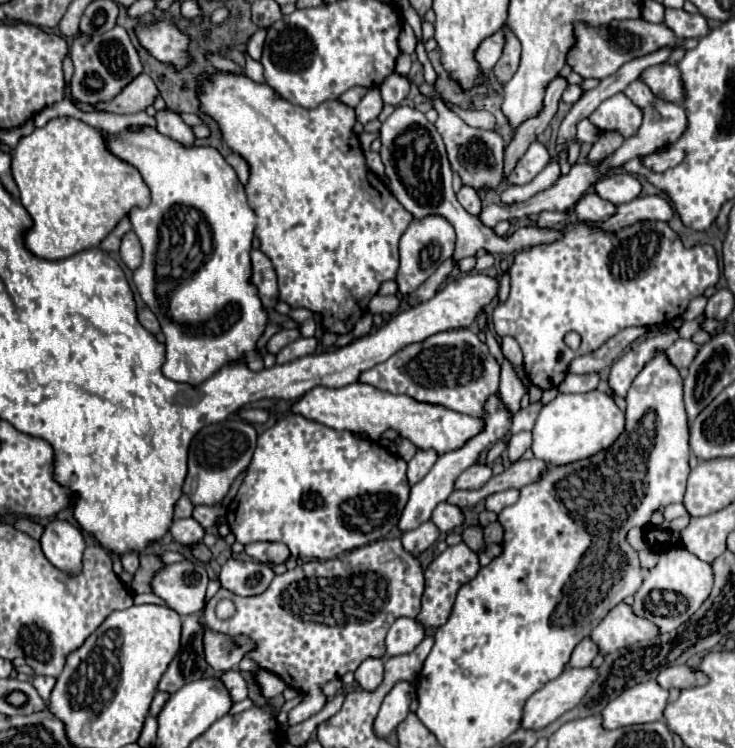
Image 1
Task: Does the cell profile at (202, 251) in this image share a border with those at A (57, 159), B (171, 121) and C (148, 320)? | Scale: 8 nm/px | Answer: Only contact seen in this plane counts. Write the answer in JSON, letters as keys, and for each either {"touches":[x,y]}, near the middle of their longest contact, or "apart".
{"A":{"touches":[135,168]},"B":{"touches":[172,138]},"C":{"touches":[155,316]}}

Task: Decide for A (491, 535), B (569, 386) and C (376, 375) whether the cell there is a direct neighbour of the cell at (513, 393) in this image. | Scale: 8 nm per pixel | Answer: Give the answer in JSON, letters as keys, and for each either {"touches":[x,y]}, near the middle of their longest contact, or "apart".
{"A":"apart","B":"apart","C":{"touches":[499,379]}}

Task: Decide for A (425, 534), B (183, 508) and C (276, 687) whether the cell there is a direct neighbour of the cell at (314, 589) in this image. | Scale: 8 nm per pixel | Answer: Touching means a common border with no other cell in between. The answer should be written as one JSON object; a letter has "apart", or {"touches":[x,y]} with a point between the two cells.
{"A":{"touches":[405,548]},"B":"apart","C":{"touches":[275,674]}}

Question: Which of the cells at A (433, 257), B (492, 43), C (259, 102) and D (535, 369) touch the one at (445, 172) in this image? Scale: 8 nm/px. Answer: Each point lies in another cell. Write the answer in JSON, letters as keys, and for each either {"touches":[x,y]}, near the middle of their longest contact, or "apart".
{"A":{"touches":[446,221]},"B":"apart","C":{"touches":[398,200]},"D":{"touches":[542,242]}}

